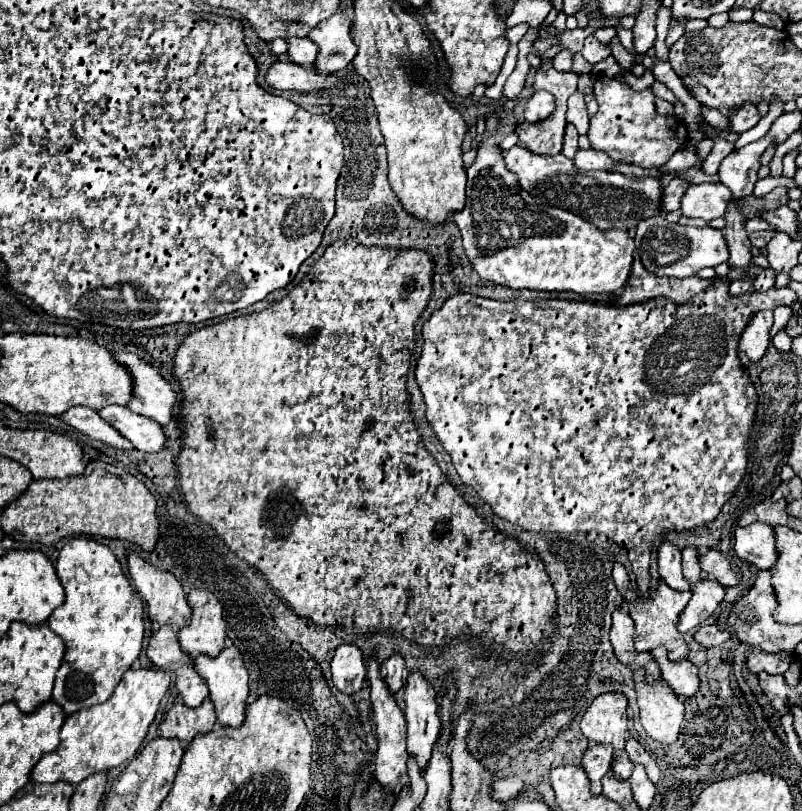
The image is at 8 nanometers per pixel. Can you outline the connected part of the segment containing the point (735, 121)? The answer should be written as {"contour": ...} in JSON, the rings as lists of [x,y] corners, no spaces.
{"contour":[[[744,104],[744,108],[738,108],[732,116],[728,116],[728,120],[730,120],[732,130],[736,134],[742,134],[742,132],[746,132],[758,124],[760,114],[758,114],[754,104]]]}

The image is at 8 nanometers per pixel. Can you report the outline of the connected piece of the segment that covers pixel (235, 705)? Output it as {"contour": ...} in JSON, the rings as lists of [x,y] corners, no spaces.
{"contour":[[[230,646],[230,648],[224,648],[218,658],[196,656],[194,668],[204,678],[210,690],[210,700],[214,704],[220,726],[228,726],[228,728],[242,726],[246,716],[246,698],[248,698],[248,670],[244,668],[244,662],[240,660],[240,652],[234,646]]]}

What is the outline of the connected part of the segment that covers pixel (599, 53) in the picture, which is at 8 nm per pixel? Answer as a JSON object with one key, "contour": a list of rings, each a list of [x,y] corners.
{"contour":[[[590,34],[590,36],[586,38],[586,42],[584,42],[582,56],[584,56],[590,64],[596,64],[596,62],[608,58],[608,56],[610,56],[610,50],[608,50],[606,46],[602,46],[602,44],[600,44],[600,42]]]}

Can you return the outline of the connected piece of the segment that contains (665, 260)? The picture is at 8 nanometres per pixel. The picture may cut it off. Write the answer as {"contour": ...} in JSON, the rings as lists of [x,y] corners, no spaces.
{"contour":[[[652,216],[644,218],[636,226],[636,252],[640,254],[640,260],[648,272],[654,272],[656,276],[668,276],[668,278],[688,278],[694,276],[700,268],[706,266],[718,266],[722,262],[728,262],[728,246],[724,244],[722,230],[704,226],[680,226],[666,222],[664,216]]]}

